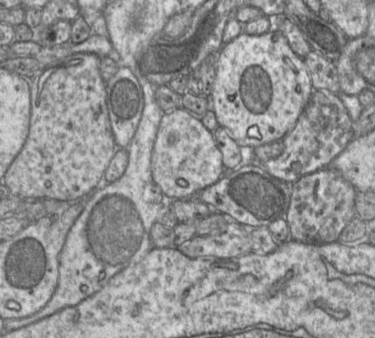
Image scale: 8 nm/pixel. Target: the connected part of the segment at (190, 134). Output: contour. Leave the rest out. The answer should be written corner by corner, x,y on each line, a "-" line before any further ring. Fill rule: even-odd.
183,108
165,113
161,119
151,156
152,177
166,201
184,199
216,183
226,172
222,153
213,133

